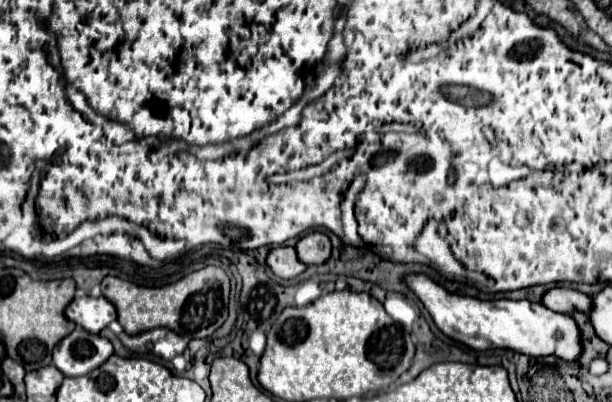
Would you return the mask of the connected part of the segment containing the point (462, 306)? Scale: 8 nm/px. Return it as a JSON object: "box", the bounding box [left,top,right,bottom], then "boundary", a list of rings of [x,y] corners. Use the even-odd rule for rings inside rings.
{"box":[405,274,581,360],"boundary":[[[407,274],[405,284],[415,292],[415,296],[423,302],[423,306],[433,316],[437,328],[475,350],[491,350],[491,348],[511,348],[521,354],[549,356],[555,354],[563,360],[577,360],[581,354],[579,330],[569,314],[559,314],[543,304],[535,304],[529,300],[479,300],[473,296],[461,296],[449,292],[445,286],[439,286],[433,278],[425,274]]]}

